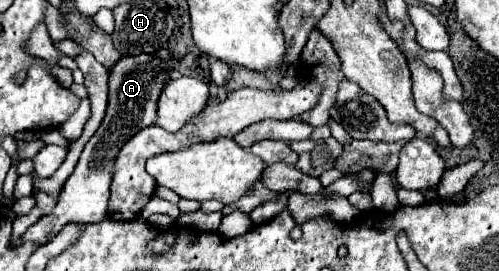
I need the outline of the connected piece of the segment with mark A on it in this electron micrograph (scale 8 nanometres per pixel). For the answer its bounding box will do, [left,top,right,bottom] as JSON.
[22,50,176,246]

